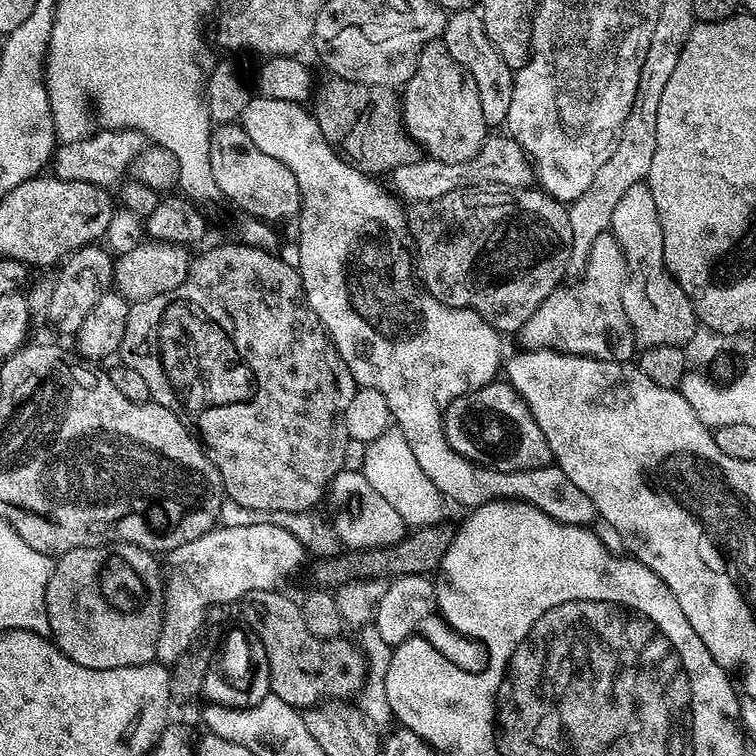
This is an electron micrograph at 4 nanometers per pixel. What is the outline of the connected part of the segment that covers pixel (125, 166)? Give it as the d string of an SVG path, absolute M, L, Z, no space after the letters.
M132 128L96 130L82 140L61 143L52 153L50 168L57 180L90 183L95 188L111 189L129 175L134 158L138 158L145 147L146 137Z

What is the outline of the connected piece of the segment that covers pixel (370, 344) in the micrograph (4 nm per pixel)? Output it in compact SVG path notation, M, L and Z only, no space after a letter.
M396 268L396 272L366 272L364 284L356 284L352 288L352 300L354 310L346 318L328 318L324 324L332 345L338 350L338 354L346 362L346 366L352 371L360 388L369 388L382 394L392 411L395 427L406 438L410 450L414 450L414 458L418 458L418 466L434 482L434 486L440 491L445 501L461 504L464 510L480 507L481 504L489 504L491 500L518 500L522 504L529 504L538 510L542 510L551 520L557 520L563 524L578 524L588 526L597 519L596 507L562 470L555 466L539 468L538 470L522 470L521 472L498 472L494 468L475 464L472 460L459 456L446 442L444 437L444 412L448 404L454 398L462 394L472 392L493 383L497 379L496 371L501 371L502 356L500 360L501 333L491 328L483 316L471 312L468 308L451 308L442 302L438 302L438 308L418 306L418 296L412 288L414 276L404 272L404 268Z

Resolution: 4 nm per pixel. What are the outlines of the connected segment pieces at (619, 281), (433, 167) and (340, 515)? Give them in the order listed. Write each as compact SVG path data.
M611 231L598 234L590 247L587 268L575 281L576 288L561 286L545 298L542 306L538 306L520 327L519 347L524 350L549 348L551 352L588 356L592 360L631 361L637 355L638 345L622 306L622 292L627 280L622 246L618 246Z
M507 134L489 135L488 139L484 141L482 150L478 150L478 154L473 160L467 160L464 164L455 164L454 162L442 162L441 160L434 160L431 158L422 158L413 164L406 166L398 166L390 173L390 188L401 201L409 202L413 205L425 204L434 198L442 198L451 192L458 192L462 188L478 188L481 186L503 186L505 188L527 188L533 183L534 168L530 163L524 151L520 149L515 140Z
M341 470L332 479L330 485L330 500L332 508L336 511L336 536L348 548L364 548L360 550L383 550L390 548L406 535L406 525L402 514L382 498L366 482L363 471L348 472Z

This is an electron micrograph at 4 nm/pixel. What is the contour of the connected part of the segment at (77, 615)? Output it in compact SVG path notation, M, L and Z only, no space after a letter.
M124 546L120 560L102 555L99 548L75 548L55 561L53 574L46 586L46 614L51 639L66 658L90 670L114 670L142 666L156 660L158 634L164 625L162 613L162 572L156 569L157 557L145 548Z

